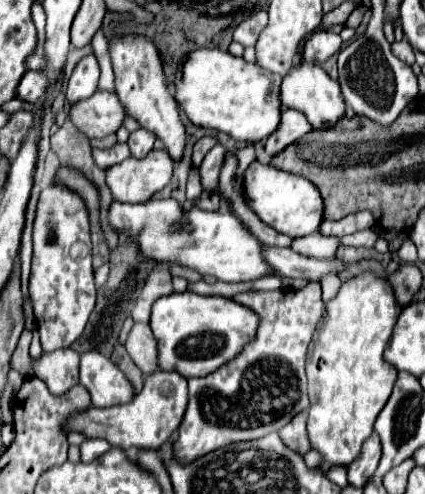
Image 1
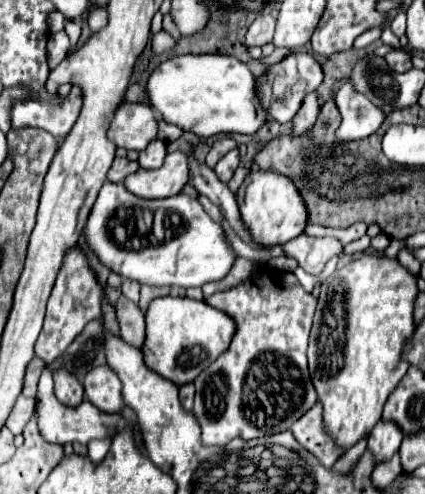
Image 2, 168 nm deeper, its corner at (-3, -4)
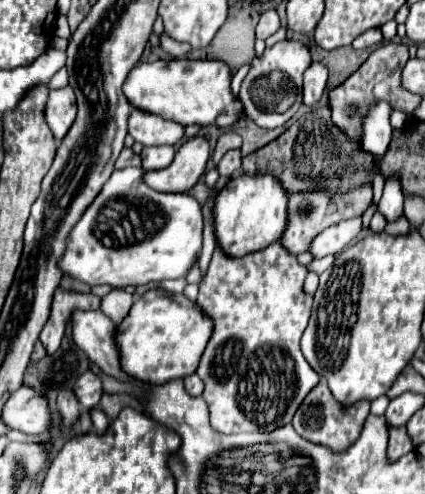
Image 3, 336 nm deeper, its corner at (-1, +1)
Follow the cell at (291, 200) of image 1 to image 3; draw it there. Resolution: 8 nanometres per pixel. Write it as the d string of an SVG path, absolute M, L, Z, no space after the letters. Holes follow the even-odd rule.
M241 174L227 182L227 186L215 196L213 202L213 226L215 226L215 240L219 248L233 258L241 258L245 254L253 254L277 242L281 238L281 230L285 228L285 214L287 214L287 194L277 186L275 178L269 174Z

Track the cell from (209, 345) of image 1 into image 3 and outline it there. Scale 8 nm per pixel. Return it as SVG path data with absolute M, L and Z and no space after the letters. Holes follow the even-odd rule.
M151 288L137 298L129 314L125 316L125 322L117 326L117 332L113 338L119 348L119 362L123 372L141 382L159 386L173 378L185 378L197 370L199 358L211 338L211 332L213 332L213 322L203 314L203 310L197 304L189 302L183 294L169 294L163 288Z

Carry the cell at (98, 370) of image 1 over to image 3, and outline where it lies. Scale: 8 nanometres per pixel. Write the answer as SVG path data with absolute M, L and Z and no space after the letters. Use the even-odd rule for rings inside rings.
M87 370L85 374L81 374L81 378L77 378L77 382L73 386L73 392L75 392L79 404L83 408L91 410L99 404L101 394L103 394L103 386L101 386L99 376L95 376L91 370Z

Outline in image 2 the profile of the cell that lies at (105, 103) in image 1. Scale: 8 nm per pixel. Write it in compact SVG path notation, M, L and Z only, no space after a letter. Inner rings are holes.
M123 101L111 117L107 139L113 141L117 147L141 151L151 139L155 139L157 121L159 113L153 111L149 105Z

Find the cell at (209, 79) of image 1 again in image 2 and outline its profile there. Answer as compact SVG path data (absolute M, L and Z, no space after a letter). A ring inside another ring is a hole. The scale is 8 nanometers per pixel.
M179 55L163 61L147 81L147 93L151 105L161 113L167 123L173 123L185 131L193 131L199 137L211 137L219 133L243 133L255 135L267 123L267 111L257 97L257 77L249 67L231 55Z

